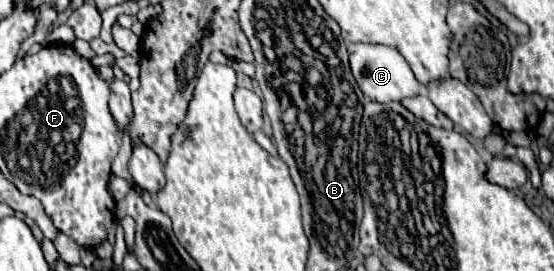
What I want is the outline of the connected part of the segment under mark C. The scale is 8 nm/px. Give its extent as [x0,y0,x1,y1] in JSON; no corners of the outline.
[347,43,421,103]

